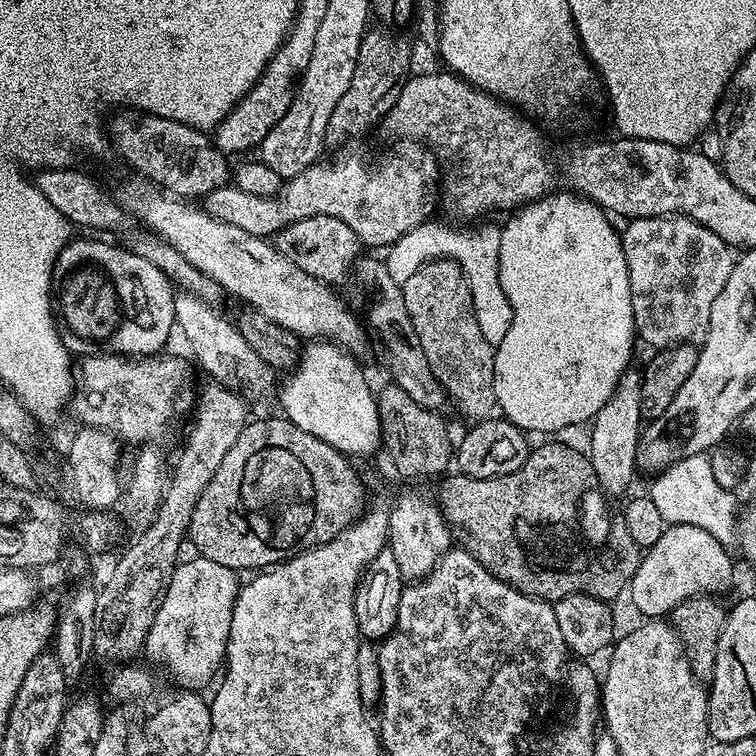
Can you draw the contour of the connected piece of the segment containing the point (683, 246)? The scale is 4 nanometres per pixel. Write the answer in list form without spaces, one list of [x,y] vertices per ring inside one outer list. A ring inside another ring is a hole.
[[[643,216],[628,220],[622,228],[623,253],[630,274],[631,310],[634,314],[639,341],[654,350],[678,344],[700,344],[709,330],[713,303],[728,281],[735,263],[731,247],[718,234],[706,230],[687,216]]]

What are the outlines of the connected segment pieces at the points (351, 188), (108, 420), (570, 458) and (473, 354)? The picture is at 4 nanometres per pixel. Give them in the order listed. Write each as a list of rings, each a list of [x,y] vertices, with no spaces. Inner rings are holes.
[[[404,146],[401,152],[392,152],[389,156],[378,161],[376,168],[368,160],[363,160],[356,152],[348,152],[345,156],[336,156],[329,164],[317,162],[296,177],[289,179],[279,189],[278,194],[259,196],[247,188],[225,186],[213,190],[203,197],[202,207],[214,218],[222,222],[230,222],[230,226],[238,226],[238,230],[246,230],[246,234],[275,237],[277,232],[283,230],[288,224],[299,220],[305,220],[311,216],[329,216],[330,218],[342,218],[354,234],[358,234],[361,245],[372,248],[387,249],[402,234],[414,230],[419,224],[425,223],[428,216],[438,208],[438,181],[442,176],[442,168],[436,165],[437,157],[424,146]]]
[[[102,352],[83,357],[78,364],[70,412],[81,420],[83,427],[110,432],[126,442],[162,441],[176,414],[178,392],[190,378],[186,359],[164,355],[133,358]]]
[[[544,444],[541,448],[533,447],[528,453],[526,462],[518,470],[514,470],[514,474],[506,474],[498,478],[470,478],[459,474],[448,474],[439,481],[439,484],[441,483],[440,496],[438,495],[440,510],[444,514],[444,519],[458,533],[459,539],[461,536],[465,540],[461,541],[466,545],[468,551],[475,556],[478,562],[482,562],[482,566],[486,566],[486,570],[490,570],[490,574],[494,574],[499,580],[527,596],[537,596],[540,600],[555,602],[567,596],[582,594],[605,602],[612,602],[612,599],[620,591],[623,593],[629,587],[635,571],[639,568],[642,557],[641,549],[631,542],[612,544],[612,516],[608,513],[609,497],[598,482],[598,474],[594,474],[591,459],[581,449],[580,452],[568,444]]]
[[[429,260],[414,270],[402,287],[406,308],[433,370],[433,377],[445,389],[451,403],[456,403],[466,415],[473,416],[473,421],[491,417],[496,408],[496,350],[493,344],[486,342],[486,334],[482,334],[482,326],[478,326],[468,279],[460,265],[454,260]]]

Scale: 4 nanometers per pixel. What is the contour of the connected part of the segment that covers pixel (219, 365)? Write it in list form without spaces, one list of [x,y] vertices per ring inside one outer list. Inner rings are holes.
[[[189,290],[177,291],[172,307],[176,315],[175,327],[188,339],[197,362],[212,375],[213,381],[235,386],[248,398],[264,396],[271,390],[277,373],[257,354],[254,346],[242,338],[239,327],[233,321],[231,324],[223,316],[223,311],[211,308]]]

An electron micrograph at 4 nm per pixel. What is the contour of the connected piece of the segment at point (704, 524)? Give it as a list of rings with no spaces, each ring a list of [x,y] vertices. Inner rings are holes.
[[[707,455],[683,456],[670,467],[655,477],[656,480],[649,488],[646,495],[658,506],[665,525],[687,524],[706,530],[721,544],[728,546],[738,536],[738,512],[736,504],[732,501],[733,493],[724,489],[715,481],[711,470],[711,462]]]

